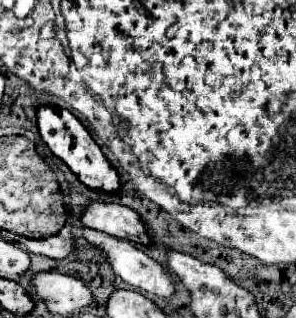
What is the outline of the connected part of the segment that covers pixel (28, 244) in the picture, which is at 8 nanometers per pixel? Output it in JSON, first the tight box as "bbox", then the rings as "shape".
{"bbox":[16,228,74,260],"shape":[[[70,228],[60,230],[56,236],[52,238],[42,238],[42,240],[30,240],[30,238],[16,238],[16,244],[20,244],[22,248],[26,248],[32,254],[42,254],[54,260],[64,260],[72,250],[74,250],[74,236],[70,232]]]}

